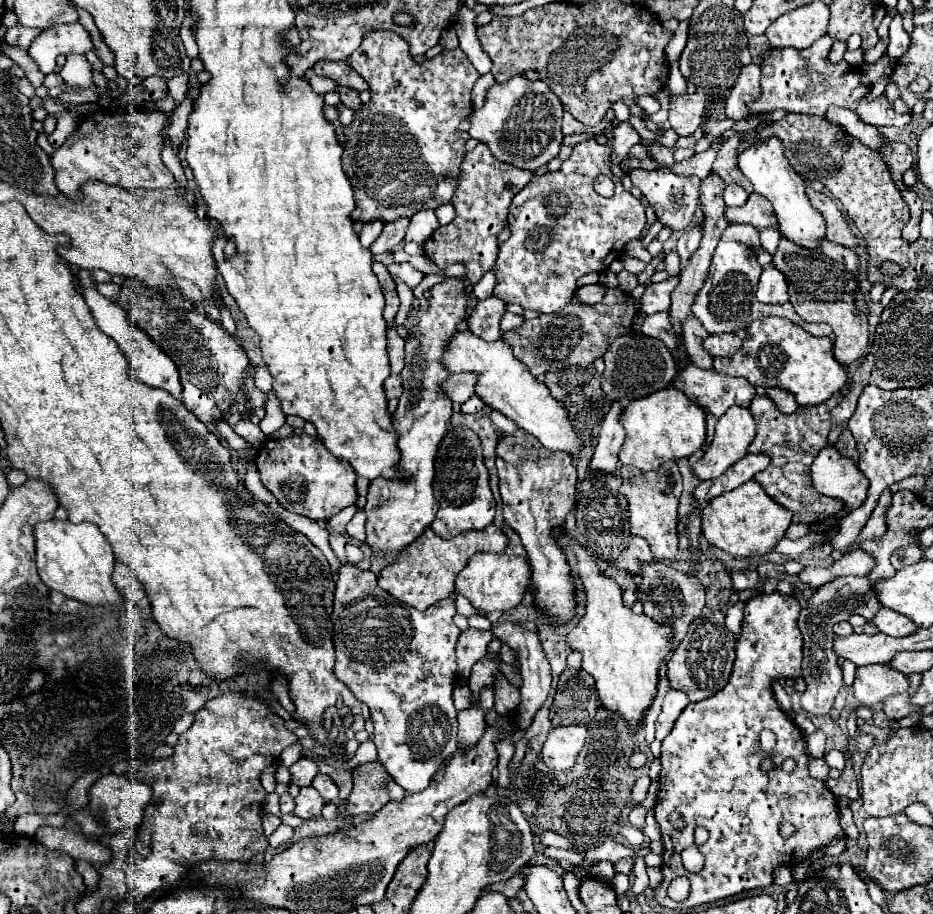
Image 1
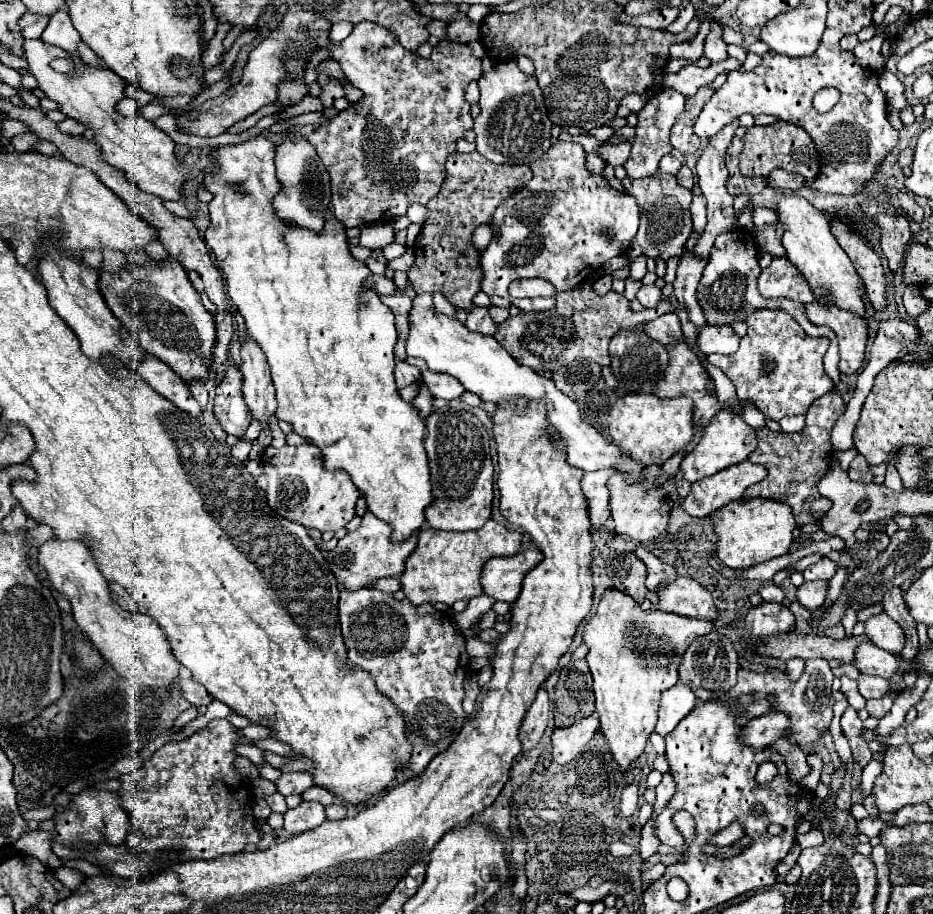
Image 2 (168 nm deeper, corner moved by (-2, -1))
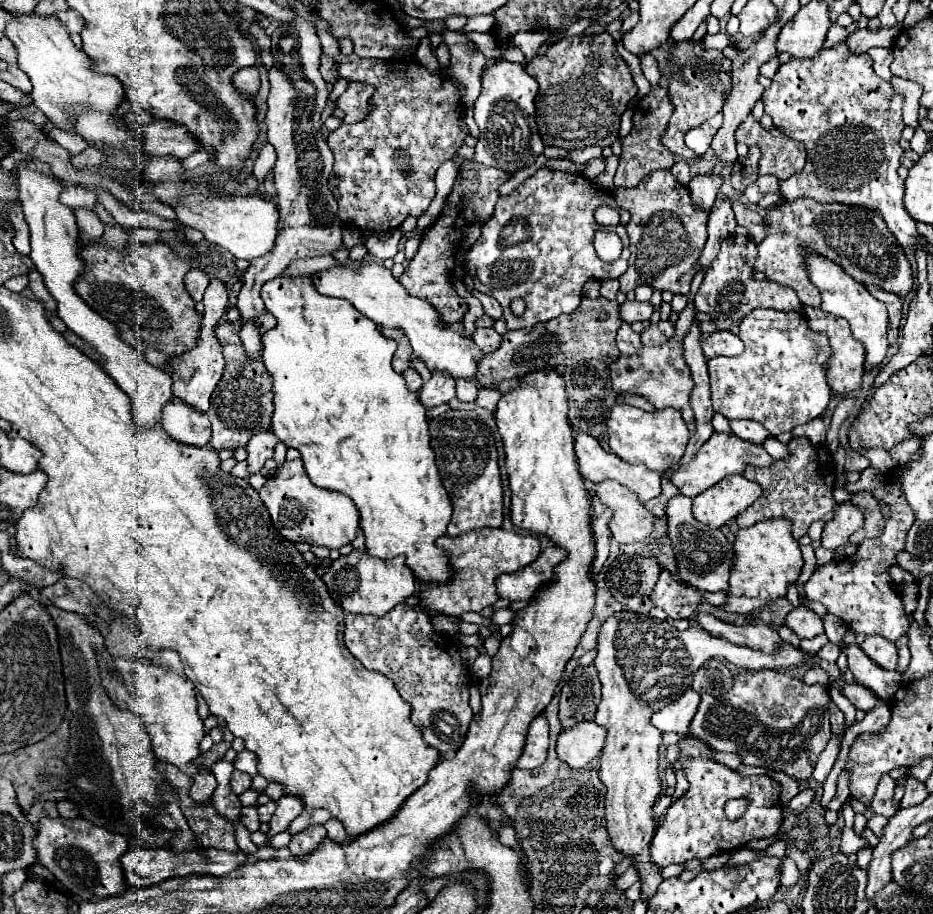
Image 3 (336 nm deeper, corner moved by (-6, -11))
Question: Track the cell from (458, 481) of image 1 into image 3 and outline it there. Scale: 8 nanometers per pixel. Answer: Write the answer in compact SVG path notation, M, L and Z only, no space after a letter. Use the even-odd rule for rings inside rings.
M449 409L443 415L431 419L429 427L437 469L443 487L453 503L453 517L447 527L447 535L455 537L485 527L501 527L503 489L493 431L473 409Z

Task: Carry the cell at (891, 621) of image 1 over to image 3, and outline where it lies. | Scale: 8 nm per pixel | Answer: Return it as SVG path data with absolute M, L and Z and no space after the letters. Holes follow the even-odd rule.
M867 635L865 641L859 645L877 665L885 669L895 669L897 667L897 647L895 643L887 641L885 637L879 635Z

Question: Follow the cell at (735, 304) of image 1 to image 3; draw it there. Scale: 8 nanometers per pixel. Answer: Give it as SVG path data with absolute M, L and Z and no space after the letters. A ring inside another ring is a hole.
M731 235L721 243L721 251L713 261L711 269L707 269L705 279L695 295L695 309L709 313L711 321L719 331L727 331L731 325L739 325L747 313L753 309L777 309L777 311L797 311L799 313L799 297L791 287L783 287L771 281L755 281L753 265L757 259L757 245L743 235Z

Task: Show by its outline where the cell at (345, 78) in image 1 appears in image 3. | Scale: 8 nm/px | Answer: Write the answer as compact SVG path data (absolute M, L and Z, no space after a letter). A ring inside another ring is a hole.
M349 83L347 91L337 99L337 107L345 111L345 123L357 123L363 121L367 115L367 107L369 107L369 99L373 89L369 85L361 85L361 83Z

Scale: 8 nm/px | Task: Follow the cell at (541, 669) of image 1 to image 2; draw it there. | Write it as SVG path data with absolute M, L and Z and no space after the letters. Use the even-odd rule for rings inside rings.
M541 689L537 693L537 699L533 701L531 709L527 711L523 725L521 725L521 731L519 731L523 751L535 749L535 745L539 743L539 739L545 733L547 719L549 719L549 697L547 697L547 691Z

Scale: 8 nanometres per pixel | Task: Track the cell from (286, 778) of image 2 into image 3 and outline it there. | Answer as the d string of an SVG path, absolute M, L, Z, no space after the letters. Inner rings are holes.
M281 797L277 801L277 809L271 817L271 831L269 831L269 837L283 831L299 813L303 811L303 805L299 805L299 797Z

